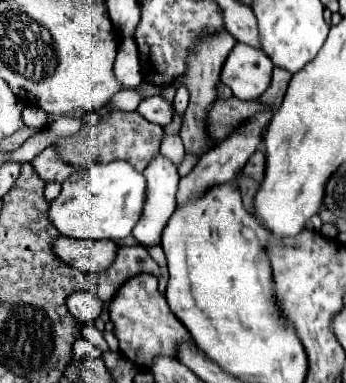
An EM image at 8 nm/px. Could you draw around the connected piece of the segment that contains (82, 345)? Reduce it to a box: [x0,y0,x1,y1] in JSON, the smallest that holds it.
[73,337,99,365]

